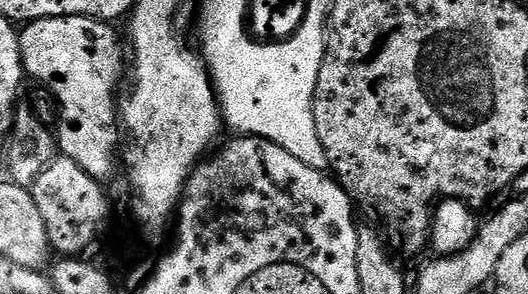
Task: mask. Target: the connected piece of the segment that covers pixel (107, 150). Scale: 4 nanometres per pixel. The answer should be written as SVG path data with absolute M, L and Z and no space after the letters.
M44 17L42 21L26 24L20 30L21 61L30 78L42 81L53 92L57 105L61 108L61 118L55 124L55 140L60 156L75 159L87 175L97 181L108 182L117 161L113 158L113 148L117 145L119 133L119 92L117 80L127 73L127 53L121 50L123 37L116 33L112 24L97 21L93 17Z

